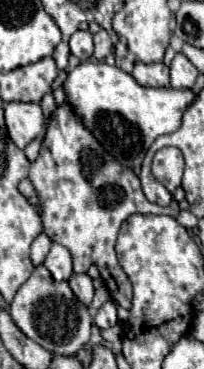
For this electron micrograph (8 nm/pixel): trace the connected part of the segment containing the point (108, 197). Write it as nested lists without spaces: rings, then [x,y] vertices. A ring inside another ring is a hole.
[[[62,105],[55,109],[50,117],[42,149],[38,159],[30,167],[30,181],[38,191],[38,199],[42,203],[42,221],[46,235],[72,253],[74,259],[74,273],[86,273],[90,265],[96,265],[110,297],[116,301],[116,305],[130,309],[132,307],[132,283],[128,281],[128,275],[116,261],[114,243],[120,231],[122,221],[126,221],[134,213],[154,213],[154,215],[178,215],[178,203],[172,201],[168,207],[160,207],[156,203],[150,203],[144,197],[144,191],[140,183],[136,181],[136,175],[132,169],[122,167],[112,157],[106,157],[102,147],[96,143],[90,131],[84,129],[84,125],[78,121],[70,105]],[[96,155],[102,159],[98,167],[98,177],[86,179],[82,169],[78,169],[78,163],[82,163],[84,157]]]

